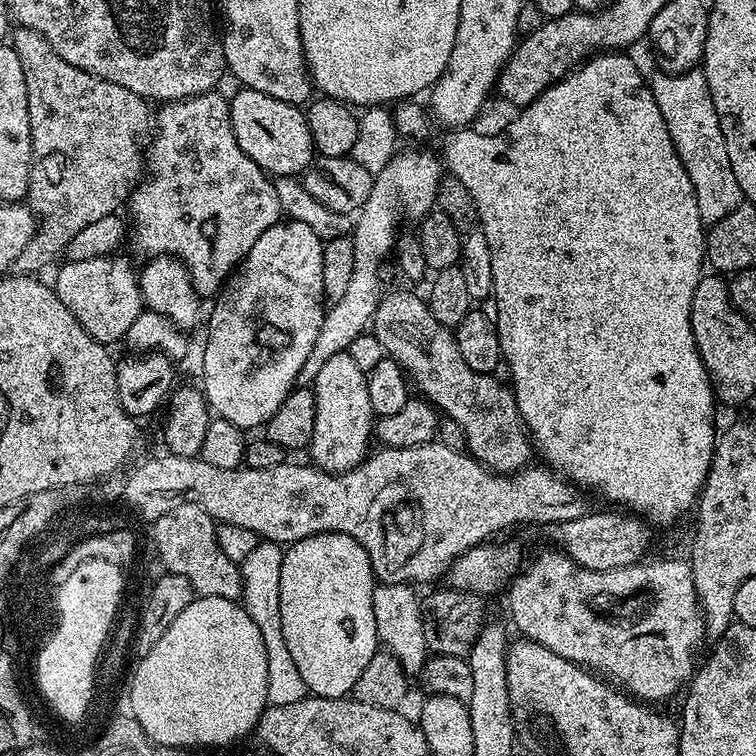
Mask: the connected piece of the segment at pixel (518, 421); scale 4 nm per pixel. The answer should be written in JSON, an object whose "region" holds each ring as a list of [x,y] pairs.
{"region":[[[392,292],[388,296],[387,293],[372,315],[370,331],[378,338],[378,342],[382,342],[385,353],[400,363],[400,367],[411,378],[415,387],[417,384],[424,391],[421,392],[423,399],[435,405],[447,419],[453,420],[465,432],[467,455],[473,456],[485,468],[501,474],[515,474],[531,461],[528,459],[534,456],[534,445],[520,416],[516,393],[505,381],[503,384],[502,381],[495,380],[497,378],[495,375],[475,373],[466,366],[466,361],[458,350],[455,331],[434,318],[423,295],[415,296],[412,292]]]}

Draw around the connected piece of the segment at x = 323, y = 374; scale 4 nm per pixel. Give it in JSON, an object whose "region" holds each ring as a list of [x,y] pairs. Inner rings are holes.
{"region":[[[347,352],[334,354],[334,358],[318,370],[314,381],[316,414],[310,445],[311,463],[315,467],[333,474],[349,472],[369,455],[368,443],[374,440],[374,417],[370,394],[366,394],[367,385],[367,375],[358,370],[358,365],[348,357]]]}

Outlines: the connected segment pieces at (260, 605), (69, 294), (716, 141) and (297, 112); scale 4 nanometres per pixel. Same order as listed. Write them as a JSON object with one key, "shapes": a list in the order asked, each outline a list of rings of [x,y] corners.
{"shapes":[[[[261,539],[246,554],[246,558],[239,561],[238,567],[242,578],[242,603],[244,609],[254,618],[254,626],[262,630],[262,642],[266,646],[266,670],[268,671],[268,704],[289,704],[298,702],[303,696],[309,695],[307,686],[302,682],[302,674],[298,674],[298,666],[294,666],[294,658],[290,658],[290,650],[286,650],[286,638],[282,638],[282,614],[280,613],[280,582],[282,580],[282,558],[284,548],[279,544],[273,544],[271,540]]],[[[119,256],[65,261],[52,287],[71,314],[91,337],[105,346],[121,341],[144,309],[137,271]]],[[[656,70],[650,76],[650,87],[682,166],[686,174],[690,174],[690,182],[694,182],[698,214],[705,225],[714,225],[742,203],[742,193],[730,166],[730,154],[726,154],[726,138],[710,98],[710,86],[706,86],[706,78],[700,70],[674,73]]],[[[241,87],[239,91],[230,100],[232,129],[234,138],[238,138],[238,146],[242,146],[242,150],[246,150],[249,158],[263,168],[265,173],[273,177],[299,177],[314,159],[312,139],[304,112],[295,104],[270,98],[270,94],[262,94],[253,88]]]]}

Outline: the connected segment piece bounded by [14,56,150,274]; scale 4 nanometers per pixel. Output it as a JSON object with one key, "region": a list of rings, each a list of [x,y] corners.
{"region":[[[60,57],[56,60],[56,110],[30,110],[30,118],[48,118],[48,126],[56,124],[54,142],[32,142],[32,169],[26,204],[36,217],[38,223],[32,243],[22,254],[19,254],[14,268],[20,274],[36,274],[56,255],[67,249],[70,238],[78,234],[90,222],[98,218],[113,215],[120,204],[120,199],[127,197],[130,186],[137,183],[142,172],[142,144],[140,135],[150,128],[149,101],[144,97],[82,70],[70,66]]]}

